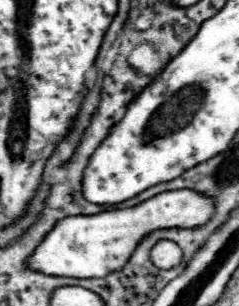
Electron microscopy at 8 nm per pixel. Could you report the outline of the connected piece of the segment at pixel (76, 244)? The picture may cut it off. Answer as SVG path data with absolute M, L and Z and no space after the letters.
M172 190L152 196L132 208L104 210L94 216L68 216L62 218L52 232L34 250L28 264L44 274L72 276L72 278L98 278L124 268L134 254L136 246L154 230L162 228L200 228L214 216L214 198L196 190Z

